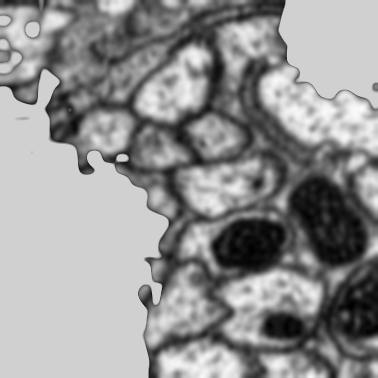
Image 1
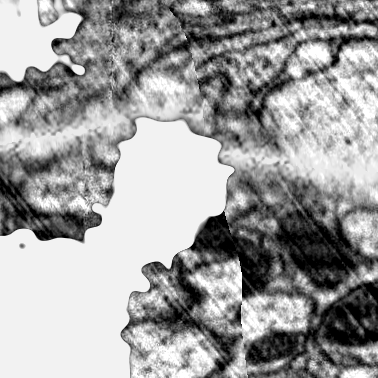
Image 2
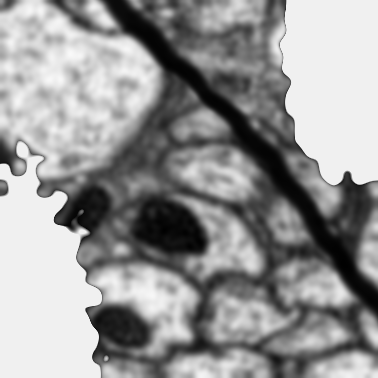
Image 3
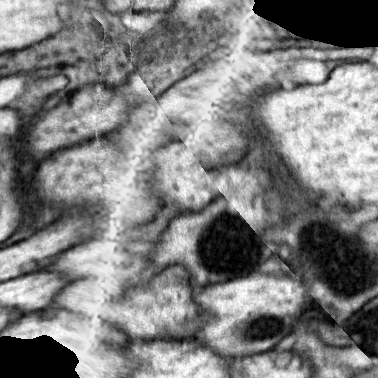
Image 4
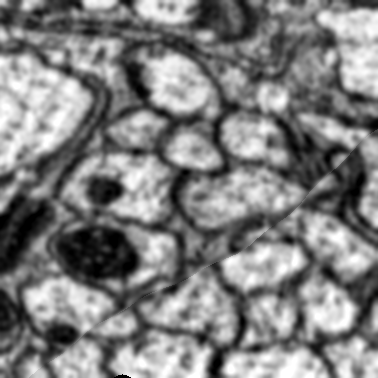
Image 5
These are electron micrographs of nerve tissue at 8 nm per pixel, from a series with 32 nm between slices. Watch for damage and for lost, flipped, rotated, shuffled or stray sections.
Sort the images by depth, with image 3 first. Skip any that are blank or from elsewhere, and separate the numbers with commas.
3, 2, 4, 1, 5

